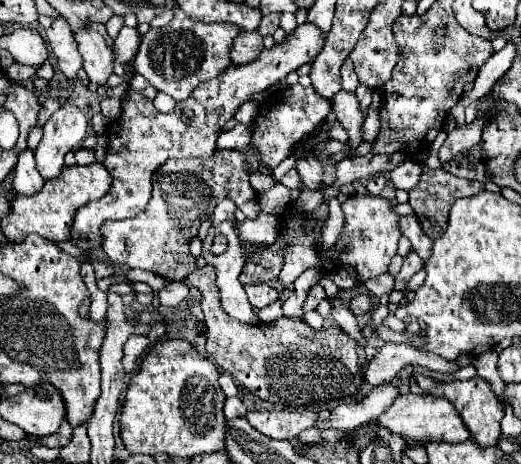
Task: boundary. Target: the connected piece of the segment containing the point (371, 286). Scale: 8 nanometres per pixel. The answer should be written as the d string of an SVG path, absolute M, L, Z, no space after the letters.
M384 273L384 275L380 275L380 277L368 279L368 281L364 283L364 287L366 287L366 291L368 291L370 295L382 297L382 295L386 295L386 293L392 291L392 287L394 287L392 281L394 281L392 275L390 275L390 273Z

